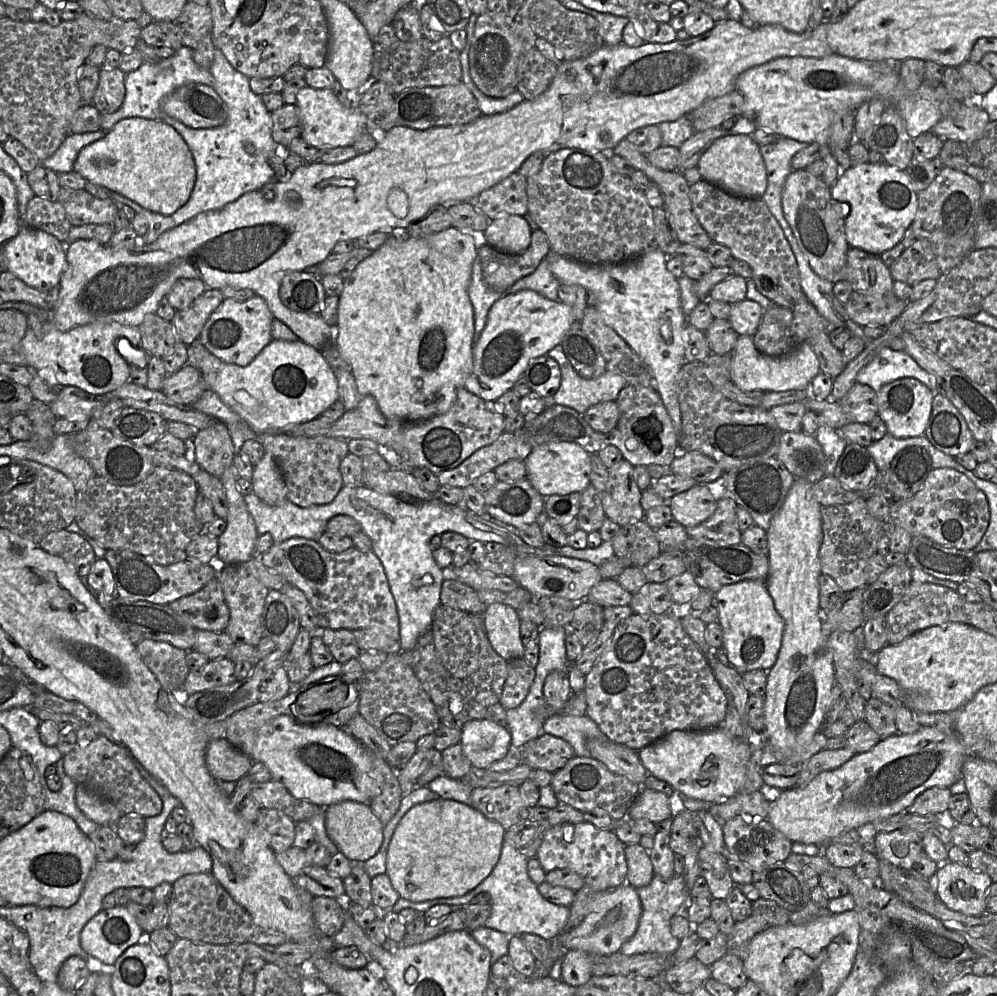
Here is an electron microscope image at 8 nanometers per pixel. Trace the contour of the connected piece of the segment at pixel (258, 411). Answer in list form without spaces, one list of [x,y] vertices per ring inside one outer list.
[[[272,339],[247,366],[226,363],[211,354],[199,341],[188,346],[187,364],[197,368],[207,388],[234,410],[256,433],[284,433],[281,430],[291,424],[309,422],[318,418],[338,400],[336,374],[324,358],[322,351],[302,342]]]

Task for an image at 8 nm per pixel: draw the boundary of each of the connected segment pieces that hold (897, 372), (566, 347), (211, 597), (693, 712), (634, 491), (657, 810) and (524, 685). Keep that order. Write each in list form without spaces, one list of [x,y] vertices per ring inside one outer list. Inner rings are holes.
[[[882,348],[876,356],[856,376],[856,383],[870,386],[876,393],[883,385],[900,378],[916,378],[930,390],[939,392],[933,375],[921,368],[905,351]]]
[[[574,323],[560,344],[575,371],[585,379],[605,373],[606,361],[597,345]]]
[[[217,578],[168,606],[197,630],[223,632],[229,622],[229,609]]]
[[[675,606],[671,613],[659,615],[633,614],[621,621],[616,627],[603,653],[598,658],[591,671],[585,676],[584,693],[587,701],[586,715],[596,722],[600,730],[610,741],[624,745],[635,751],[641,750],[674,730],[707,730],[716,728],[725,718],[728,707],[725,692],[715,678],[706,656],[684,630],[680,620],[680,613]]]
[[[622,460],[618,467],[609,470],[606,488],[602,493],[605,516],[620,527],[644,520],[641,506],[642,491],[634,478],[634,466]]]
[[[647,788],[641,789],[641,792],[630,806],[627,817],[630,820],[648,819],[655,824],[659,824],[673,817],[669,796]]]
[[[522,657],[509,661],[507,678],[499,704],[506,710],[518,707],[527,697],[535,675],[535,668],[531,667]]]

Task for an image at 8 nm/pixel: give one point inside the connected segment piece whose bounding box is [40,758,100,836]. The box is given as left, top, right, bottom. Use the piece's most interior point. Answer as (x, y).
(63, 801)

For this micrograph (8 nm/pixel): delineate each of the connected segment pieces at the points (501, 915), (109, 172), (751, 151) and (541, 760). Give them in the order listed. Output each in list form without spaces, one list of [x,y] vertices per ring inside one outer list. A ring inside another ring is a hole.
[[[504,841],[500,858],[490,875],[465,895],[452,898],[437,898],[418,903],[400,898],[391,911],[398,913],[403,909],[410,908],[423,914],[431,907],[440,904],[450,905],[453,908],[465,907],[477,894],[482,892],[490,894],[492,903],[489,918],[486,920],[484,927],[469,932],[477,943],[489,950],[492,966],[502,956],[507,955],[509,941],[513,936],[531,933],[549,941],[563,930],[569,918],[569,907],[553,904],[541,895],[538,885],[529,877],[527,862],[528,858],[526,856]]]
[[[141,117],[120,120],[103,138],[82,148],[73,171],[162,215],[173,214],[189,200],[196,180],[195,162],[182,136],[166,123]]]
[[[725,135],[717,138],[703,153],[697,168],[703,180],[740,198],[761,199],[767,187],[767,172],[759,145],[749,135]]]
[[[543,734],[519,747],[522,762],[532,769],[555,773],[575,756],[572,746],[565,740]]]

